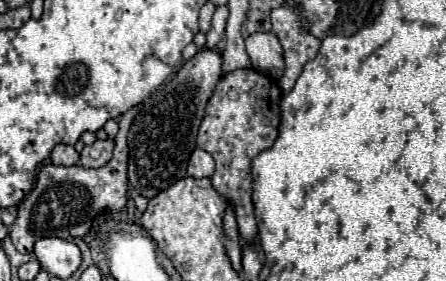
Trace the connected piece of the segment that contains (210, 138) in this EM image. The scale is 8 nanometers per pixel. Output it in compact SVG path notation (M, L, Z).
M239 69L229 73L221 77L219 85L215 87L215 93L205 107L205 117L197 135L197 147L205 149L215 159L215 173L211 177L213 187L233 203L239 233L247 243L251 243L257 235L255 207L251 199L251 161L261 151L269 149L277 139L279 101L281 89L277 87L277 81L253 69Z

